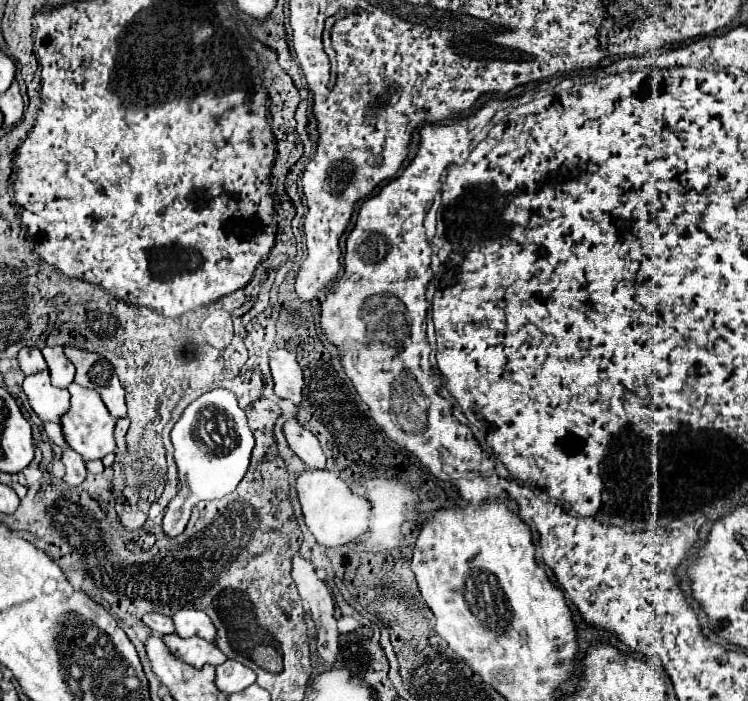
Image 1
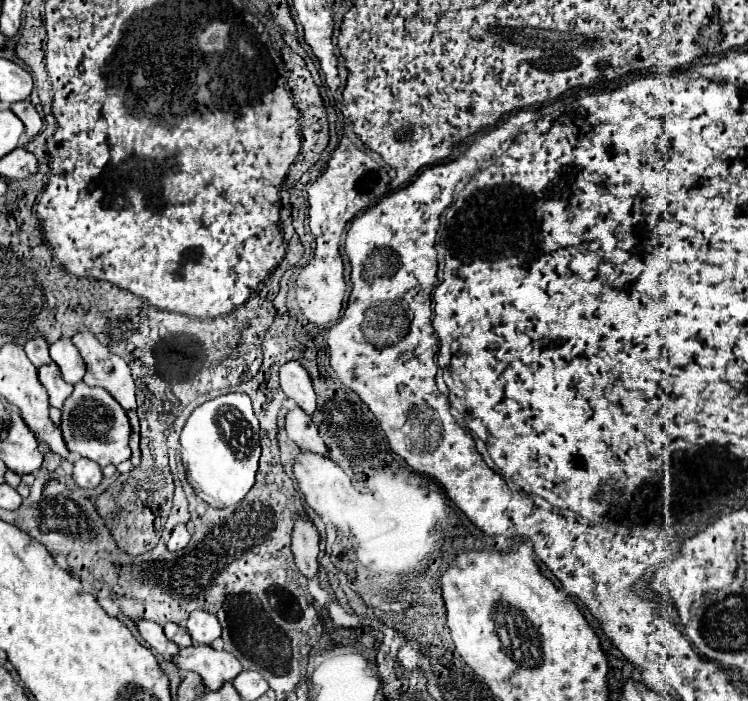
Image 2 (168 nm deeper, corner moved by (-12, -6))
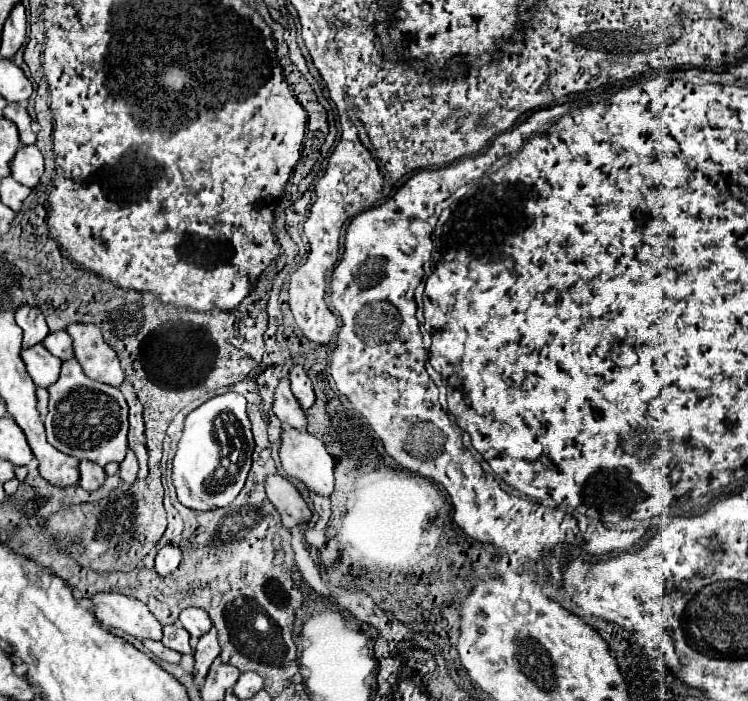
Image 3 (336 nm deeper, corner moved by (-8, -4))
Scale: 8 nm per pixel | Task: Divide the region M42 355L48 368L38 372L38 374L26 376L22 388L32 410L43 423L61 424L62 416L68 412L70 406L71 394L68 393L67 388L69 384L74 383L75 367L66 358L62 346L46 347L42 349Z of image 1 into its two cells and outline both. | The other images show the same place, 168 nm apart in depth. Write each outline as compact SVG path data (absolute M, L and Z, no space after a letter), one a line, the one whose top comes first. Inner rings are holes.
M62 346L46 347L42 349L42 355L48 366L47 369L53 386L67 389L69 384L74 383L75 367L66 358Z
M48 369L26 376L22 388L43 423L61 424L63 414L69 410L71 394L68 389L53 386Z

